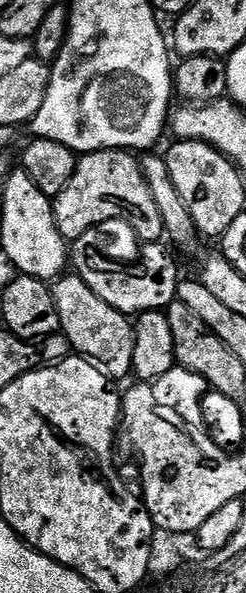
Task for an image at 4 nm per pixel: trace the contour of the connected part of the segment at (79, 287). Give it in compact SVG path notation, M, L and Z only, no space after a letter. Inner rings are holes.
M67 273L50 284L57 313L61 317L59 331L66 337L76 356L89 359L98 365L108 379L120 381L132 374L135 329L132 320L122 315L113 305L101 301L77 273ZM71 274L71 275L70 275ZM55 282L55 283L54 283Z

